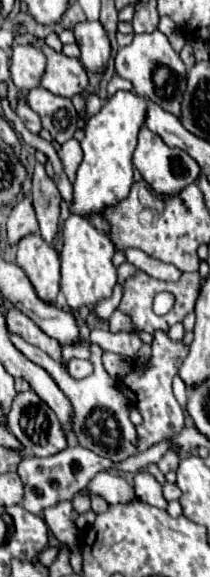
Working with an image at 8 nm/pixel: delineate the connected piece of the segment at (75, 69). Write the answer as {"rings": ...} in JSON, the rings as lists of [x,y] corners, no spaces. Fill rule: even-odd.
{"rings":[[[36,39],[34,45],[40,47],[48,57],[48,67],[46,67],[46,73],[42,77],[40,87],[48,89],[54,95],[68,97],[68,99],[86,91],[88,75],[86,75],[86,69],[80,65],[78,59],[72,59],[72,57],[66,57],[62,53],[52,51],[40,39]]]}

